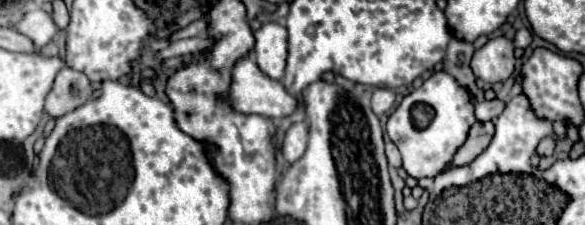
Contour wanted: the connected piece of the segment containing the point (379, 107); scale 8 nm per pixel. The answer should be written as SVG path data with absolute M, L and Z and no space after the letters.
M388 87L376 89L372 95L372 111L376 115L382 115L394 105L394 101L396 101L396 93L392 89L388 89Z

